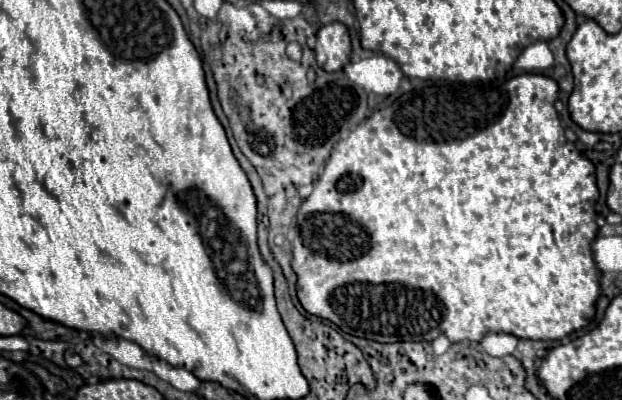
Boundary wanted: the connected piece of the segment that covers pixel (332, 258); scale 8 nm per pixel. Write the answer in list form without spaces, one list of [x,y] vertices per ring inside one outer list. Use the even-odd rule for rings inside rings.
[[[534,73],[512,77],[504,83],[440,83],[420,91],[400,95],[390,107],[374,111],[360,123],[348,139],[332,147],[324,173],[314,183],[314,191],[302,201],[296,221],[300,237],[294,239],[292,269],[298,277],[296,293],[302,307],[320,319],[328,319],[344,333],[378,343],[434,341],[444,335],[450,343],[480,341],[486,333],[510,333],[520,339],[564,339],[588,325],[594,317],[594,301],[600,295],[598,269],[590,243],[598,233],[594,203],[598,199],[596,169],[574,151],[558,121],[554,101],[558,85],[554,79]]]

